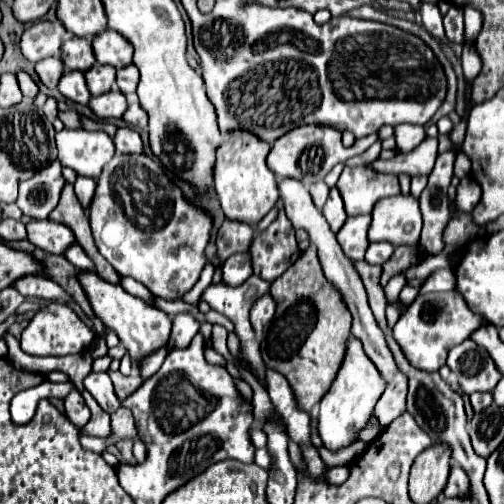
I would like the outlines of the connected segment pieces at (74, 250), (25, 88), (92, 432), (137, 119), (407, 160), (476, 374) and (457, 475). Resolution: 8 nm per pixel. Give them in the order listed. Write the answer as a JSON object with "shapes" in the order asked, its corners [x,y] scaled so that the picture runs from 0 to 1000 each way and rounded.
{"shapes":[[[[147,484],[143,492],[135,492],[131,496],[131,504],[127,504],[155,536],[187,536],[187,520],[179,520],[179,508],[163,496],[163,488],[155,488],[155,484]]],[[[36,143],[36,167],[40,167],[40,179],[44,179],[48,194],[56,194],[56,198],[71,194],[71,187],[75,187],[75,171],[71,171],[71,163],[60,155],[60,147],[52,147],[52,143]]],[[[167,778],[167,790],[171,790],[171,802],[183,817],[187,837],[175,837],[171,845],[163,845],[159,861],[163,865],[194,865],[194,869],[218,865],[218,825],[190,802],[190,794],[175,778]]],[[[258,198],[258,210],[250,218],[250,226],[242,230],[242,238],[254,246],[254,250],[266,250],[266,254],[278,254],[286,258],[294,250],[294,230],[290,222],[278,214],[274,198]]],[[[845,274],[837,278],[833,290],[817,298],[817,306],[790,306],[774,317],[746,317],[730,325],[734,333],[750,341],[770,341],[770,345],[810,345],[810,349],[829,349],[829,345],[853,345],[865,321],[865,302],[869,278],[865,274]]],[[[925,675],[889,698],[889,726],[909,746],[909,762],[925,782],[948,774],[972,778],[996,750],[972,702],[937,675]]],[[[897,929],[885,968],[881,968],[881,984],[913,984],[929,976],[929,944],[913,933],[913,929]]]]}

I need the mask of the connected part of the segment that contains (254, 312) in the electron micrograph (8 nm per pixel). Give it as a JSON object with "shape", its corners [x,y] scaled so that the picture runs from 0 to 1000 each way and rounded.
{"shape":[[[536,583],[512,591],[496,615],[496,639],[500,639],[500,651],[508,659],[508,667],[516,671],[520,667],[520,655],[528,647],[528,639],[536,639],[536,631],[544,627],[544,595]]]}

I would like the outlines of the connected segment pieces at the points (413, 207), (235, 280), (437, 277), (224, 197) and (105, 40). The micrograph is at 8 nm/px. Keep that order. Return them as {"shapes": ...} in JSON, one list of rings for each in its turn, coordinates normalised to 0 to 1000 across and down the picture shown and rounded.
{"shapes":[[[[821,389],[758,393],[738,417],[730,480],[774,480],[782,488],[825,484],[837,456],[837,429]]],[[[464,504],[444,520],[440,560],[448,560],[448,567],[476,567],[496,548],[500,548],[496,504]]],[[[881,532],[881,536],[865,536],[865,540],[857,540],[857,548],[841,552],[841,560],[833,567],[833,583],[873,579],[873,575],[897,575],[901,567],[905,567],[901,540],[893,532]]],[[[460,262],[456,278],[429,298],[425,365],[440,417],[452,437],[512,448],[512,440],[548,409],[552,369],[548,369],[544,341],[536,341],[528,329],[532,302],[536,302],[536,286],[488,262]]],[[[210,60],[194,67],[183,83],[187,111],[198,127],[218,127],[230,139],[250,135],[262,127],[262,91],[250,75],[234,71],[226,60]]]]}

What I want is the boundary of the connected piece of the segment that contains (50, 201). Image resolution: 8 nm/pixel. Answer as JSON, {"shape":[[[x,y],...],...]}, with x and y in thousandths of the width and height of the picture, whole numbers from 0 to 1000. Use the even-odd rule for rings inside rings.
{"shape":[[[107,317],[95,333],[79,337],[60,357],[48,357],[40,365],[40,385],[32,405],[48,421],[48,429],[75,437],[95,433],[95,425],[115,405],[127,365],[131,357],[123,353],[123,325]]]}

